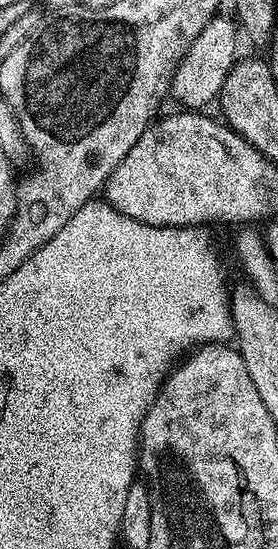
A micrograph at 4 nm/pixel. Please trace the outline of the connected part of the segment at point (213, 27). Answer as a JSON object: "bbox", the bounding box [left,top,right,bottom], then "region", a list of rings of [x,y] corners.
{"bbox":[171,16,238,112],"region":[[[217,16],[210,19],[206,28],[190,44],[186,56],[182,58],[174,76],[172,77],[171,97],[181,102],[181,107],[192,112],[200,112],[217,101],[222,92],[222,84],[226,84],[226,76],[235,68],[238,61],[236,54],[236,34],[238,38],[238,26],[231,17]]]}

